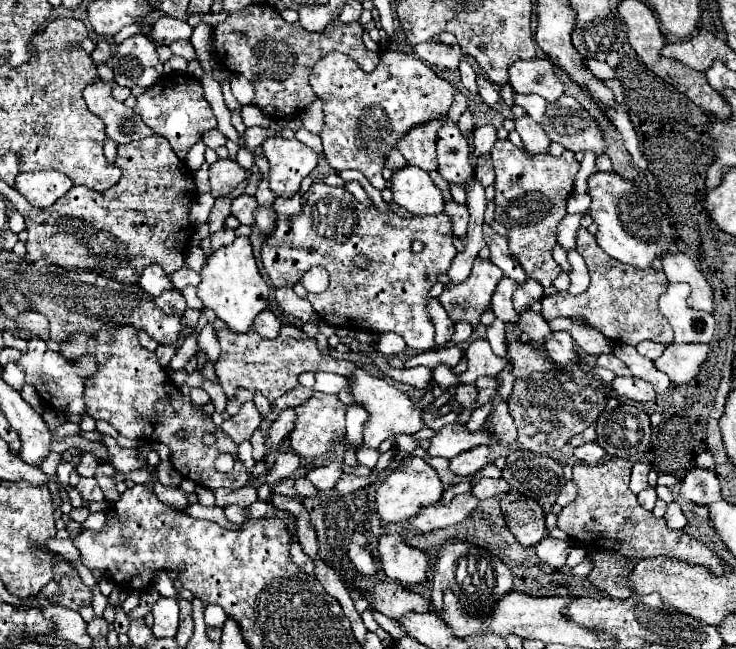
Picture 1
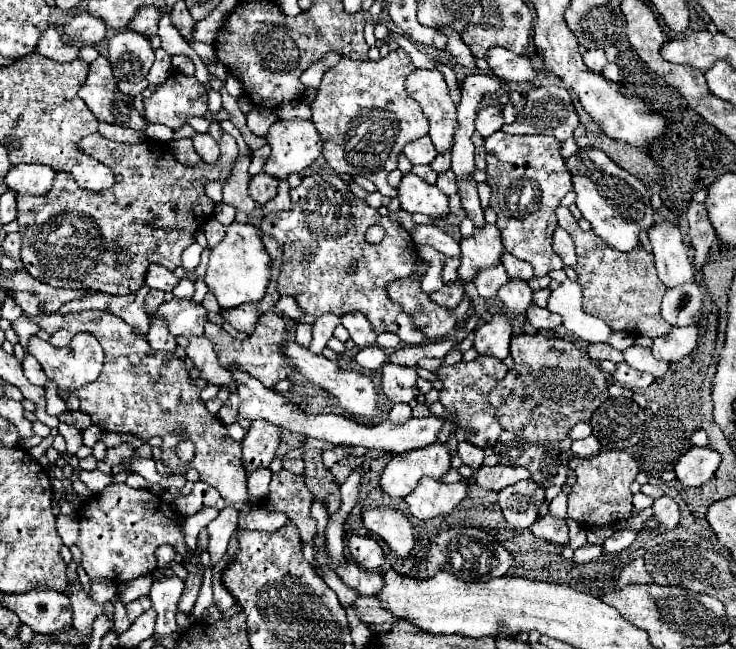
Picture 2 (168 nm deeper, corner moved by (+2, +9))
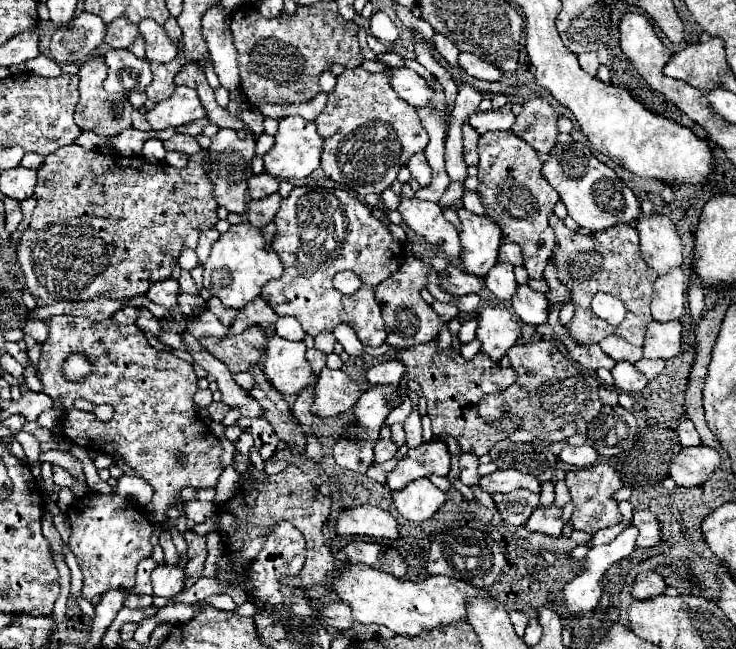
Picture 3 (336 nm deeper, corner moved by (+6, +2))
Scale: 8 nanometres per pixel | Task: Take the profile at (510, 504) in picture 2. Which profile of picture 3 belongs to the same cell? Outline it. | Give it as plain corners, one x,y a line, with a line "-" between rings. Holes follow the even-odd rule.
513,490
509,494
493,494
495,508
507,524
523,526
539,504
539,494
529,490

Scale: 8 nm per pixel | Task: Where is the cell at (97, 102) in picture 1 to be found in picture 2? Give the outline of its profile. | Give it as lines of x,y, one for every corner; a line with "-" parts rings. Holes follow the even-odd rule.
97,57
91,65
89,65
89,75
87,75
87,81
85,85
79,89
79,97
85,101
85,105
89,107
89,111
99,119
99,121
105,121
105,123
111,123
111,125
119,125
119,127
131,127
131,129
139,129
139,131
145,131
147,137
151,139
157,139
157,141
173,141
173,131
165,125
155,125
155,123
147,123
135,109
133,105
133,97
121,93
117,89
117,79
111,71
111,65
107,61
107,57

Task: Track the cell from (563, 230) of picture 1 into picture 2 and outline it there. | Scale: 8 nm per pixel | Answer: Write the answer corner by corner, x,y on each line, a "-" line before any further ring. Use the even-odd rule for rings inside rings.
557,227
553,233
553,251
561,257
565,267
575,267
577,257
575,257
575,249
573,249
573,239
561,227

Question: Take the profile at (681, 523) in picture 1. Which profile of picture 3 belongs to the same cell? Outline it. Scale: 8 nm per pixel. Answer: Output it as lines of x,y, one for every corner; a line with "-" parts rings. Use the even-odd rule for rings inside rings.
639,510
633,514
633,524
639,528
639,538
635,542
635,546
647,548
647,546
655,546
661,540
661,524
655,512
651,510

